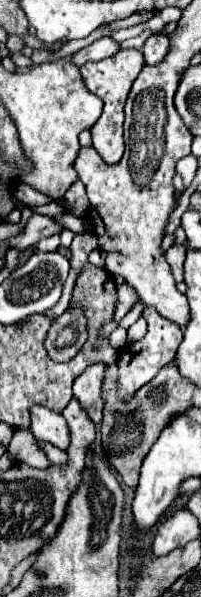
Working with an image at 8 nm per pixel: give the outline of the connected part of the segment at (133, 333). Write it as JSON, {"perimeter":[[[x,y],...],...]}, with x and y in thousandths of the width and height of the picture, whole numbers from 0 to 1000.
{"perimeter":[[[697,531],[647,549],[637,549],[637,573],[677,573],[687,566],[706,566],[731,554],[731,539]]]}

